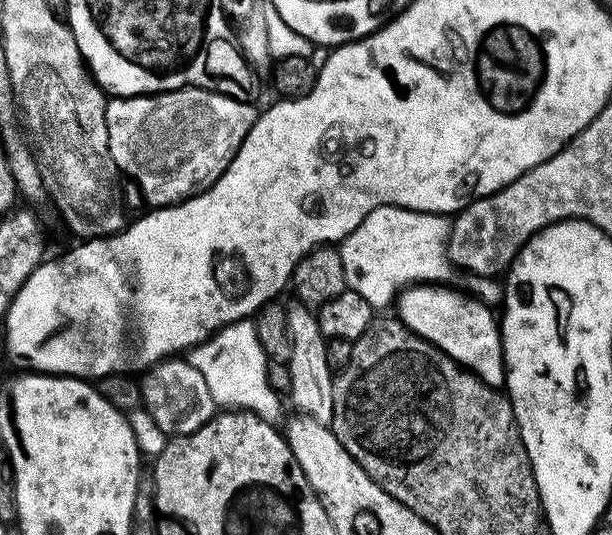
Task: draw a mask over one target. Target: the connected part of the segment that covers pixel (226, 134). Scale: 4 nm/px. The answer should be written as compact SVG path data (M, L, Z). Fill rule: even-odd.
M207 88L112 99L107 106L111 157L120 173L131 172L148 205L177 204L221 178L253 126L255 106Z

